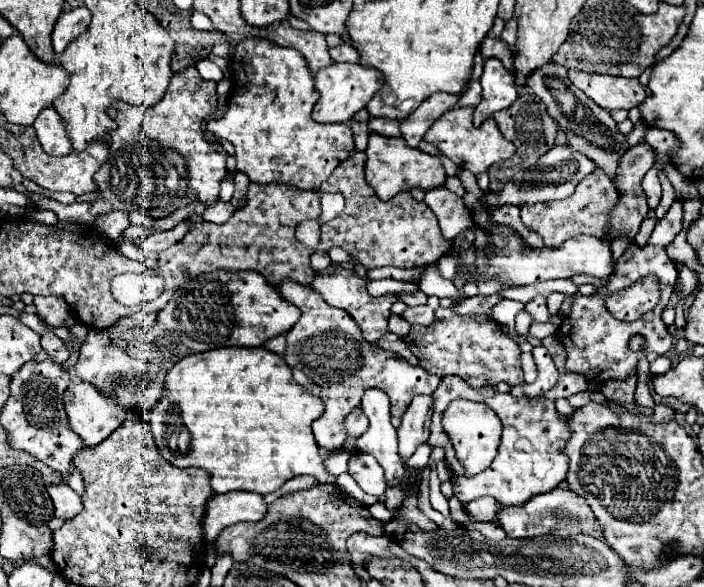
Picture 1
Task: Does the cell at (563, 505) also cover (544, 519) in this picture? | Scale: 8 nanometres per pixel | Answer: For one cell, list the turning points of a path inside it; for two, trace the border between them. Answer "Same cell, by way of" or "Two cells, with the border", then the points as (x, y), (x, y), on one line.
Same cell, by way of (553, 514)

